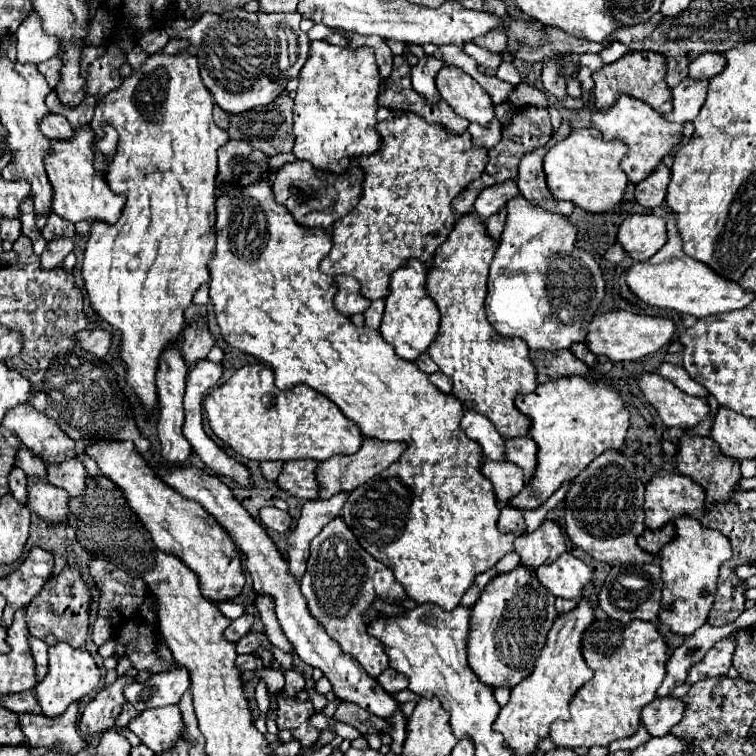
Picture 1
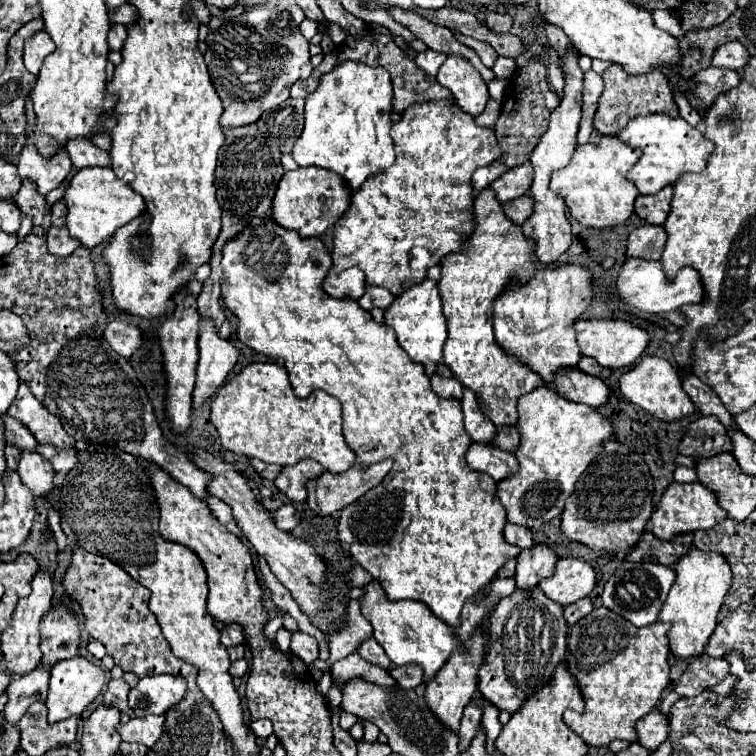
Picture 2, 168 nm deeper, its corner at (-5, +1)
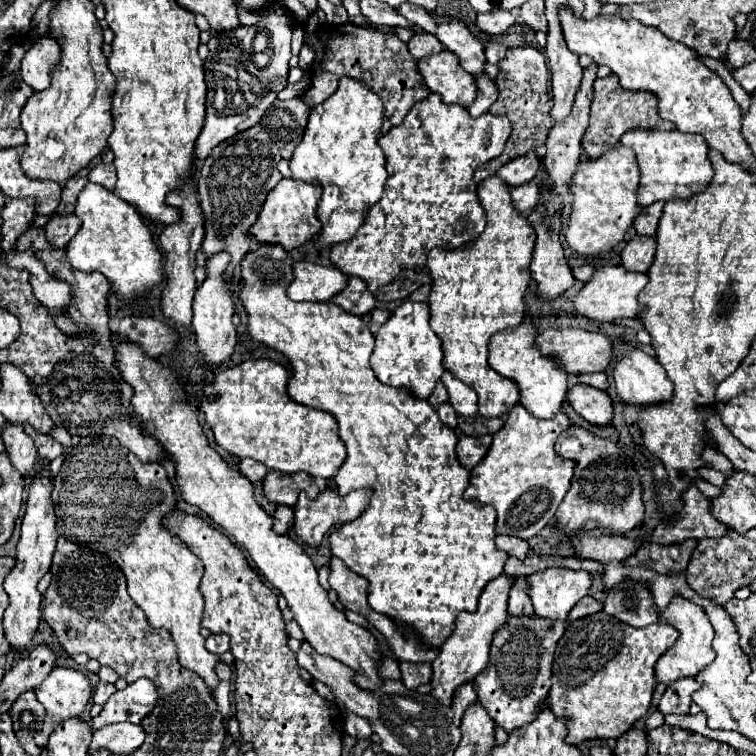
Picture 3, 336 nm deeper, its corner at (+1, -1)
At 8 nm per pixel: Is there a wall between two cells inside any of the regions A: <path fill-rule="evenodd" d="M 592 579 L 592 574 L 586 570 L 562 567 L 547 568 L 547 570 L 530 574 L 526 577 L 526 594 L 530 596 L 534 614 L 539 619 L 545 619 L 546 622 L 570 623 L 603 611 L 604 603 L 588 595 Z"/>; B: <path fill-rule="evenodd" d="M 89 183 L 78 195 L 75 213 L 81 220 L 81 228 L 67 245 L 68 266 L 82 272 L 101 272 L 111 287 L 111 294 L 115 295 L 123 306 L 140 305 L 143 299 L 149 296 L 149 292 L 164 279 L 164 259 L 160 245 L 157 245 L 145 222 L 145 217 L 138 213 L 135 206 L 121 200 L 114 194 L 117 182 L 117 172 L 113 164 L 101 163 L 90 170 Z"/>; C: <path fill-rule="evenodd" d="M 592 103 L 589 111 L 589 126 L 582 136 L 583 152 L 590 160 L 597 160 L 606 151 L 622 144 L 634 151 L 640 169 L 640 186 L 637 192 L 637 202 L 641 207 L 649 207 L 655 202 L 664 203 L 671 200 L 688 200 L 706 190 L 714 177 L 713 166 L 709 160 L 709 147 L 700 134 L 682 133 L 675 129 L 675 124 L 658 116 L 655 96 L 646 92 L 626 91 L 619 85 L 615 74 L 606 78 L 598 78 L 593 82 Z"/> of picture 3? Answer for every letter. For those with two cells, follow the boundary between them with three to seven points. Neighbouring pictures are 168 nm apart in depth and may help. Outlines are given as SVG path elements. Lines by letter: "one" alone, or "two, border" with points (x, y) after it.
A: two, border (587, 595), (569, 612), (565, 622)
B: two, border (89, 182), (92, 181), (102, 185), (113, 193)
C: two, border (674, 129), (646, 130), (637, 128), (627, 131), (619, 139), (619, 142)

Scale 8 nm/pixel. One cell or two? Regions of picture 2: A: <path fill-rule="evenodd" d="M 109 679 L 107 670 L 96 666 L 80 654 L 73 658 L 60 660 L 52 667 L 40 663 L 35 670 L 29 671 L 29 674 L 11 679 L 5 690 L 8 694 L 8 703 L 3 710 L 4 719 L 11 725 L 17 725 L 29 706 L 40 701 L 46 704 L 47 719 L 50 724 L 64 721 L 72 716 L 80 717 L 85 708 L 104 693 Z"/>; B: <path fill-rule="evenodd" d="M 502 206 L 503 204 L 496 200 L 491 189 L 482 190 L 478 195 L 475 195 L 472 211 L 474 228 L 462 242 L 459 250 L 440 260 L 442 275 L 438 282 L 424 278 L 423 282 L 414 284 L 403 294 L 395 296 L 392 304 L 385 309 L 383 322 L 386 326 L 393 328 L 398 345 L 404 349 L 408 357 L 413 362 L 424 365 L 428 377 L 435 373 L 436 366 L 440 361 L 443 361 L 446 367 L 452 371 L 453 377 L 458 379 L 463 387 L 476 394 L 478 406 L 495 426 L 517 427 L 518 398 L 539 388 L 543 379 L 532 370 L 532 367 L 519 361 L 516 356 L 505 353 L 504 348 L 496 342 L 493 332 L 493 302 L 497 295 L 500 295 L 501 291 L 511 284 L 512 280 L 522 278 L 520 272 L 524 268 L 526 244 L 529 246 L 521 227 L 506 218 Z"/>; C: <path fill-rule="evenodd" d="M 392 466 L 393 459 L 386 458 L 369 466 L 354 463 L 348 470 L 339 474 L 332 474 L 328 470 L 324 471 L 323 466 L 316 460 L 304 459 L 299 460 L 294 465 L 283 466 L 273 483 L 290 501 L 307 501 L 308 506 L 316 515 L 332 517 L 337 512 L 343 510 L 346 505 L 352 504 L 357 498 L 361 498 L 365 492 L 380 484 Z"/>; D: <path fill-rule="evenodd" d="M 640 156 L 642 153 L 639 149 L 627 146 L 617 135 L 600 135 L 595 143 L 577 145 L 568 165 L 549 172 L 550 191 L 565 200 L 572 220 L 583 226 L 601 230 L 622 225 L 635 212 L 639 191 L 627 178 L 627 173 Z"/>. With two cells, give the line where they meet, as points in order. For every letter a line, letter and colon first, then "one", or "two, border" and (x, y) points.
A: two, border (51, 667), (47, 694), (44, 701)
B: two, border (437, 282), (442, 305), (441, 312), (445, 317), (447, 332), (442, 346), (443, 360)
C: two, border (324, 471), (312, 477), (305, 484), (307, 500)
D: one

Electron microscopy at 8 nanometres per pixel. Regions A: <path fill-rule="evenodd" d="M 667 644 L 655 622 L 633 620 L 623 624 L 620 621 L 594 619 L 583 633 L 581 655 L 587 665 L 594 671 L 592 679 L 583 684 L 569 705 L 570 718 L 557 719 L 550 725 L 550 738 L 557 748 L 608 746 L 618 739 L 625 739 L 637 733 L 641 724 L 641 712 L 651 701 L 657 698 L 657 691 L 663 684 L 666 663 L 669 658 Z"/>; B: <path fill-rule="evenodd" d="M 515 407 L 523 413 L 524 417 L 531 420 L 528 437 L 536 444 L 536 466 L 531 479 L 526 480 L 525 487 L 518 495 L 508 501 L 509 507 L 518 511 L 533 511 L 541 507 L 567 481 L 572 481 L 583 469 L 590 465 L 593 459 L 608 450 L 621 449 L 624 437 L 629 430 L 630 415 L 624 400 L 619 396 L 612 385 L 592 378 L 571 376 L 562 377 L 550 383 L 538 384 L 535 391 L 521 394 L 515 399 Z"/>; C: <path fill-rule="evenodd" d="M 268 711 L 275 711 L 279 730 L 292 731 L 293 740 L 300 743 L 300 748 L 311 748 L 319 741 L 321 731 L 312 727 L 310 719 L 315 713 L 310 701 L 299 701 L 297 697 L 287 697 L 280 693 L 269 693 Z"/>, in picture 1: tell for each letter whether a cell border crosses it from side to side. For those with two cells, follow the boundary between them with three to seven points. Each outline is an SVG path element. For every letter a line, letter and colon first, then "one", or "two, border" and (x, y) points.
A: one
B: one
C: one

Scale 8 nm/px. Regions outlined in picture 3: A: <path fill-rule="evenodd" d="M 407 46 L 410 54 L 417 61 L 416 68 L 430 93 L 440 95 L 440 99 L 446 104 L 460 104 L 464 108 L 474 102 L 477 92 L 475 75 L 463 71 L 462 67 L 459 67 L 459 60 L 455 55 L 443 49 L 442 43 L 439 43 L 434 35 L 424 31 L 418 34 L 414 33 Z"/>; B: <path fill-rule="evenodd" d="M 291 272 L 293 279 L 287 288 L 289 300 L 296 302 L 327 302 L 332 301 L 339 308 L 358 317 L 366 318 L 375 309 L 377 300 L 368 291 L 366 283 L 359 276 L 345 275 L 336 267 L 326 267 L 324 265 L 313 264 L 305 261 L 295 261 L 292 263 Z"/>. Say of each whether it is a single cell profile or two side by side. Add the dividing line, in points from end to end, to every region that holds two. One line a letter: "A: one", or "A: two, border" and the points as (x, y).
A: two, border (443, 49), (429, 55), (416, 60)
B: two, border (347, 275), (346, 284), (331, 300)

